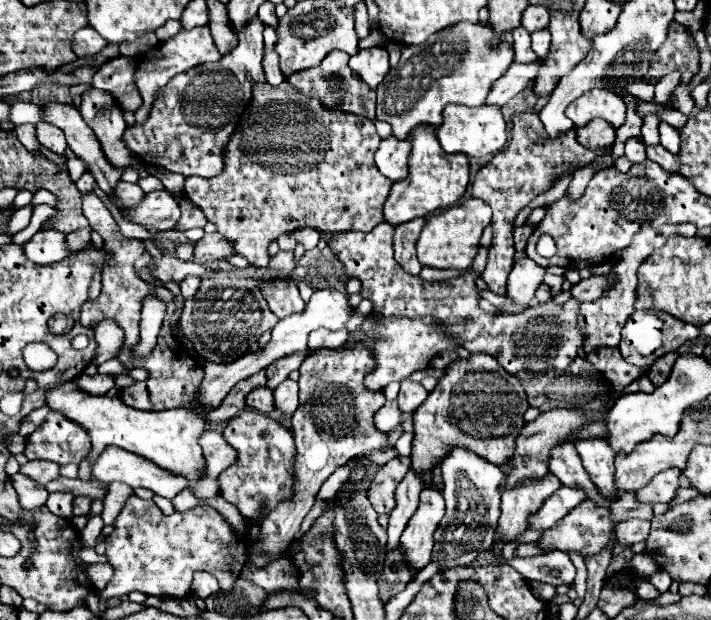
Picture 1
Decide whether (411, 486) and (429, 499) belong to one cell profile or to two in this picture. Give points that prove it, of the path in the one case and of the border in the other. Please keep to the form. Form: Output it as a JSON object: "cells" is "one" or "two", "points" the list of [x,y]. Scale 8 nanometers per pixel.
{"cells":"two","points":[[399,544],[400,537],[408,521],[418,508],[419,496],[424,485]]}

